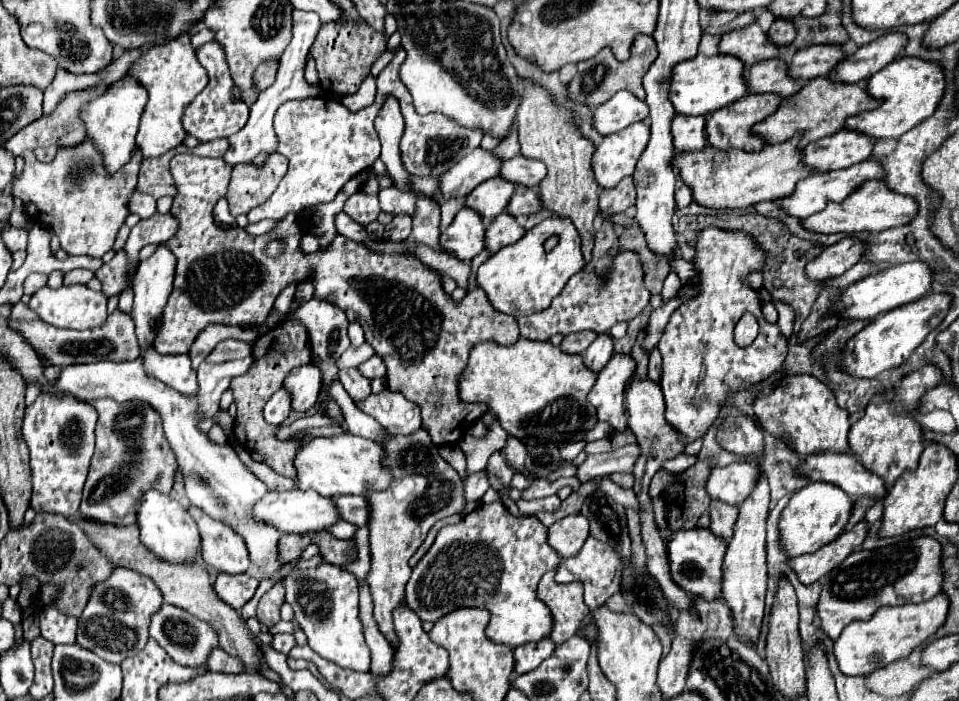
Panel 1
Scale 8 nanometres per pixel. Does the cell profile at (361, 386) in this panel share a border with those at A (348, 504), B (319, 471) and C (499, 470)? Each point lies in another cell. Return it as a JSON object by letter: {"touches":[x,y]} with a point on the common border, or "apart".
{"A":"apart","B":"apart","C":"apart"}

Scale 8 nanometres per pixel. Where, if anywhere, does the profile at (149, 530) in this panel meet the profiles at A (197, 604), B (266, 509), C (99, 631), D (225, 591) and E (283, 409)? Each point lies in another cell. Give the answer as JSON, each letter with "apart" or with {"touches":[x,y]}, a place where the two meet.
{"A":{"touches":[154,552]},"B":"apart","C":"apart","D":"apart","E":"apart"}

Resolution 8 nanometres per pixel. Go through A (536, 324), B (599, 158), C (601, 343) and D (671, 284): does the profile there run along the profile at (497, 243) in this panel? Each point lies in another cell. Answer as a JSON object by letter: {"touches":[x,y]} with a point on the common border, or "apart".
{"A":"apart","B":"apart","C":"apart","D":"apart"}

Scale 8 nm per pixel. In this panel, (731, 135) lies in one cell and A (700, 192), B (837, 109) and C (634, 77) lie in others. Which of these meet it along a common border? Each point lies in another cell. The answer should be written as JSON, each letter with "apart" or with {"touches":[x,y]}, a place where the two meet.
{"A":{"touches":[736,148]},"B":{"touches":[760,120]},"C":"apart"}

